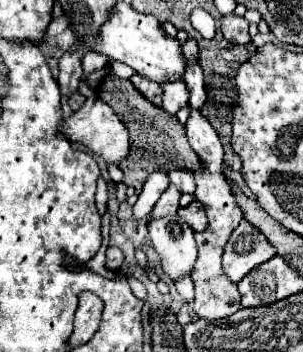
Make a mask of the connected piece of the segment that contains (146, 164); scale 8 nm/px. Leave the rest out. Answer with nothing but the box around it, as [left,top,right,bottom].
[97,77,201,193]

